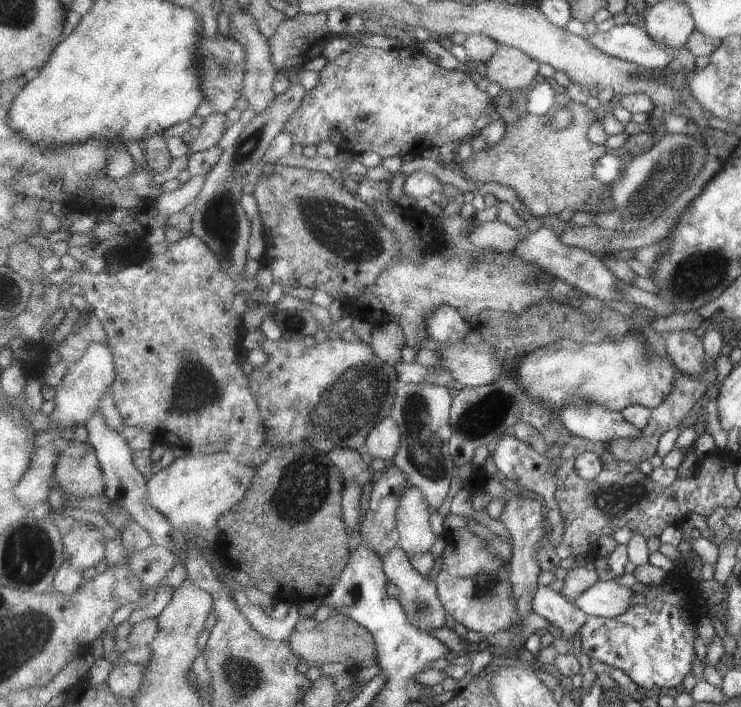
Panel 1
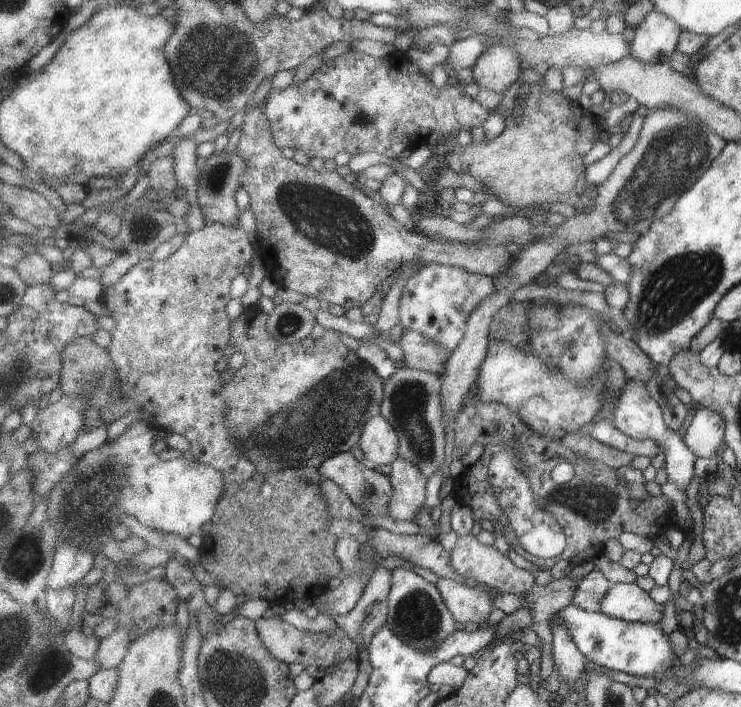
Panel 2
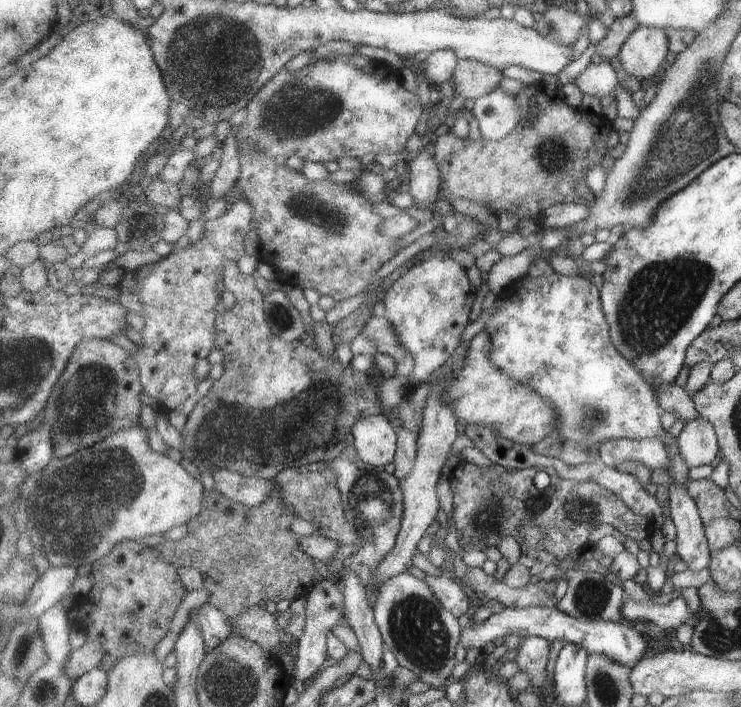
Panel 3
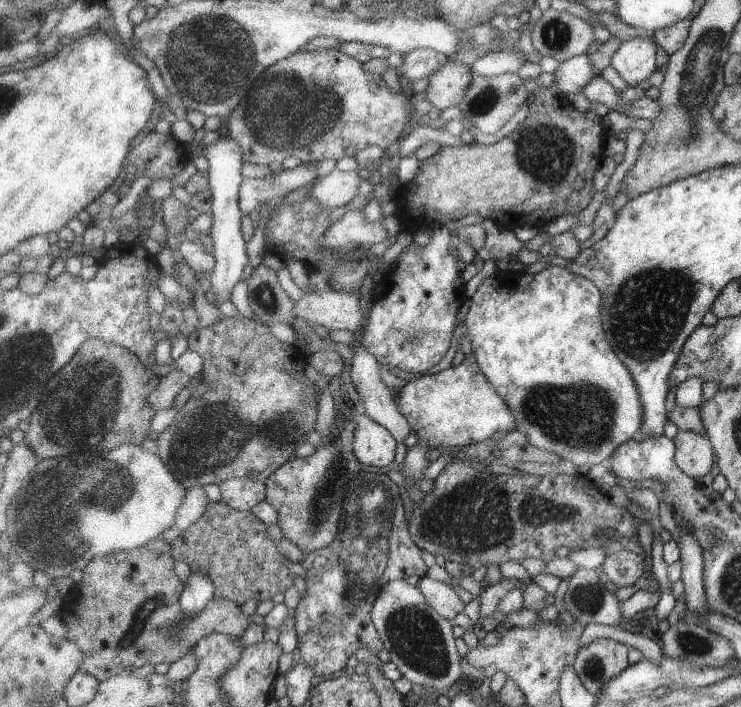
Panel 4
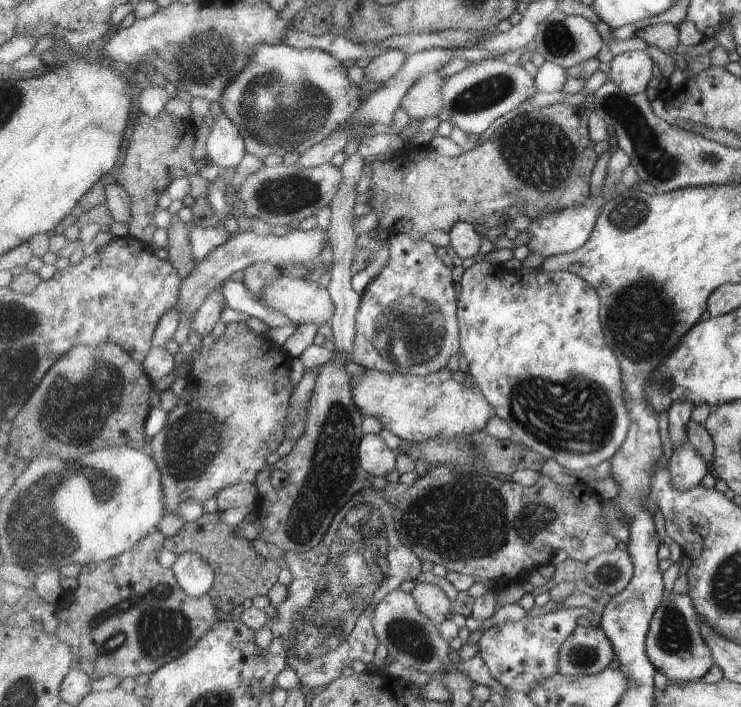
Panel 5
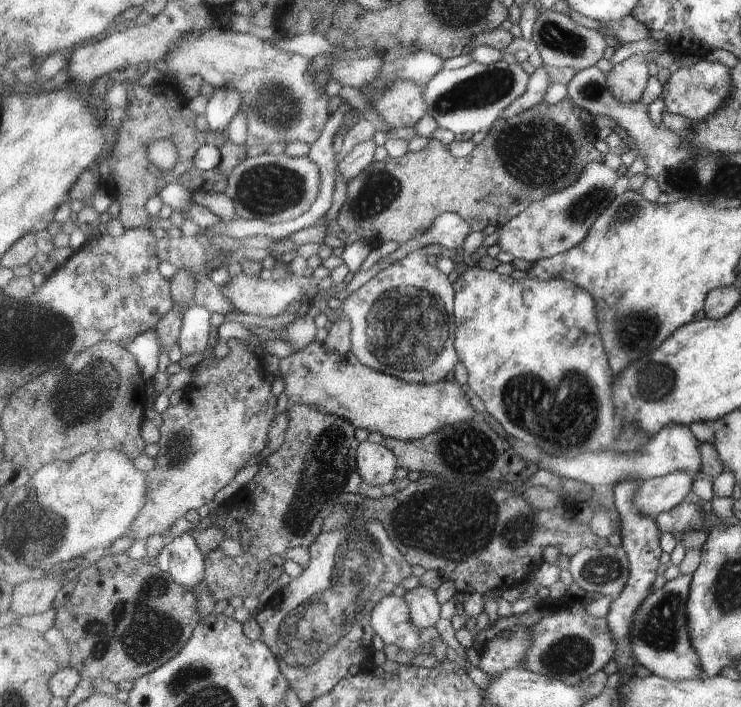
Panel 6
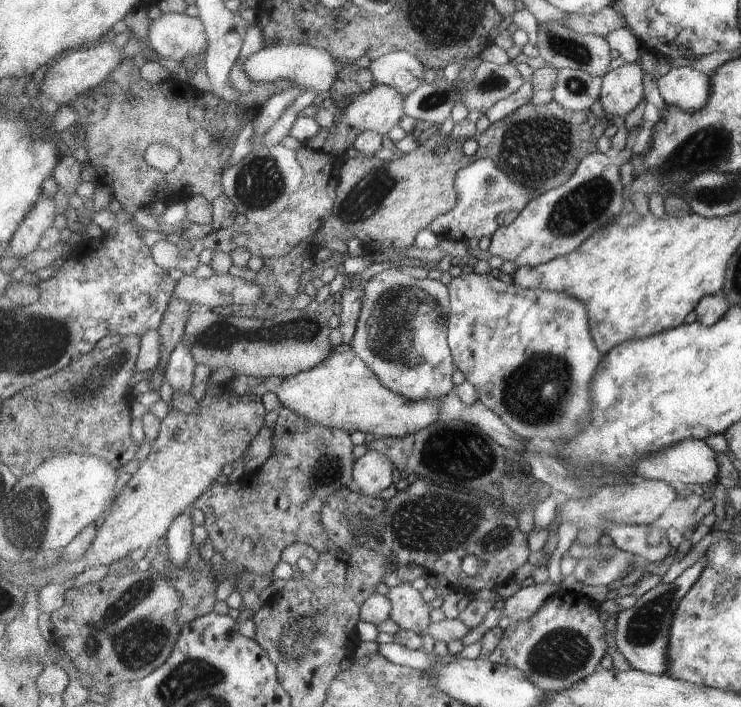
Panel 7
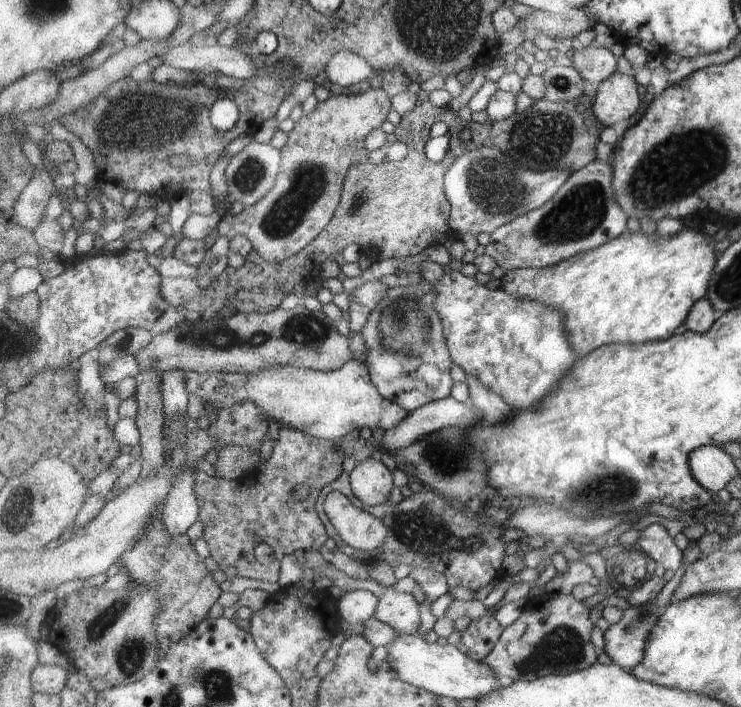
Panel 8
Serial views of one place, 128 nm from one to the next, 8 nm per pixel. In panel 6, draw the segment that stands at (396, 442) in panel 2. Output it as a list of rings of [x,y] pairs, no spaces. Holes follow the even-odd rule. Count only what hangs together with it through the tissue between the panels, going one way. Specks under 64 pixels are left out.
[[[363,441],[356,454],[357,470],[365,482],[373,486],[389,484],[395,478],[397,455],[385,445]]]

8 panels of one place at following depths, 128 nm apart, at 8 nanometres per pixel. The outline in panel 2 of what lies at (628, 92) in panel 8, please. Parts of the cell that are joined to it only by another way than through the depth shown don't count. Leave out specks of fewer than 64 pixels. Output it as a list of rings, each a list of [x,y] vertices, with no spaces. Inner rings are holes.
[[[652,10],[634,32],[631,58],[649,64],[667,63],[677,50],[683,30],[673,18]]]

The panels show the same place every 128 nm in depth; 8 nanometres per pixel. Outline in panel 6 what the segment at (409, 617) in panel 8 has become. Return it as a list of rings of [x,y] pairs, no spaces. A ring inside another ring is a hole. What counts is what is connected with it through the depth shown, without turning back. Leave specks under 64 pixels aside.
[[[418,586],[407,591],[403,598],[411,605],[411,622],[417,628],[429,628],[439,622],[441,602],[435,590]]]

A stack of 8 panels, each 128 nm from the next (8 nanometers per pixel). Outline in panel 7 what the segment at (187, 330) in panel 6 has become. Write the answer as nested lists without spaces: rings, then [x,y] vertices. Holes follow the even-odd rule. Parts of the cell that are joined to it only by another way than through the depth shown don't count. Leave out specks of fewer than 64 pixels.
[[[183,337],[179,346],[175,347],[165,372],[165,380],[169,382],[173,394],[190,392],[195,368],[197,368],[197,362],[191,352],[191,344]]]

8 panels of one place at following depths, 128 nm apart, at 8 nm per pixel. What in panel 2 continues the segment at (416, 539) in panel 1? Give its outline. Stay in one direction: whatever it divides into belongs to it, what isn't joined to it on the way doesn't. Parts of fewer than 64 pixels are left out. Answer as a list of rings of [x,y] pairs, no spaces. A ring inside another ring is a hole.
[[[400,456],[391,464],[390,478],[393,483],[393,500],[389,506],[391,518],[399,522],[415,522],[427,498],[427,476],[411,460]]]

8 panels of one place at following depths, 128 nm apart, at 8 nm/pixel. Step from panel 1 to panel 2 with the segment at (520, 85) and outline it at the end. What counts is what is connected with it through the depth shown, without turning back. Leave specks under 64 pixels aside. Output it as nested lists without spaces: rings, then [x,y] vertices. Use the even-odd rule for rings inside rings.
[[[492,46],[481,54],[471,72],[473,82],[479,88],[505,94],[521,78],[524,67],[523,58],[519,58],[511,48]]]

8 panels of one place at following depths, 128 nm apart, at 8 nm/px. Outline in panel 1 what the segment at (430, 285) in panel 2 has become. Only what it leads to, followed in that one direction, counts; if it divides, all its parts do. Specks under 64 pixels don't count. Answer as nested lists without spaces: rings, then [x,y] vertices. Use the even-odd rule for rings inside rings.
[[[449,304],[439,306],[427,316],[427,332],[431,336],[429,339],[442,344],[457,342],[458,339],[467,336],[469,329],[474,329],[472,322],[465,320],[461,312]]]

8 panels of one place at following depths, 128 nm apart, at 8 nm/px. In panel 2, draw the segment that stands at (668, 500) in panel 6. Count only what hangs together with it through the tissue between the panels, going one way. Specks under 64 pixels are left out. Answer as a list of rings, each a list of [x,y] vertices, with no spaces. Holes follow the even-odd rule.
[[[704,408],[692,416],[683,442],[695,452],[695,458],[711,458],[725,447],[725,432],[725,418],[711,408]]]

